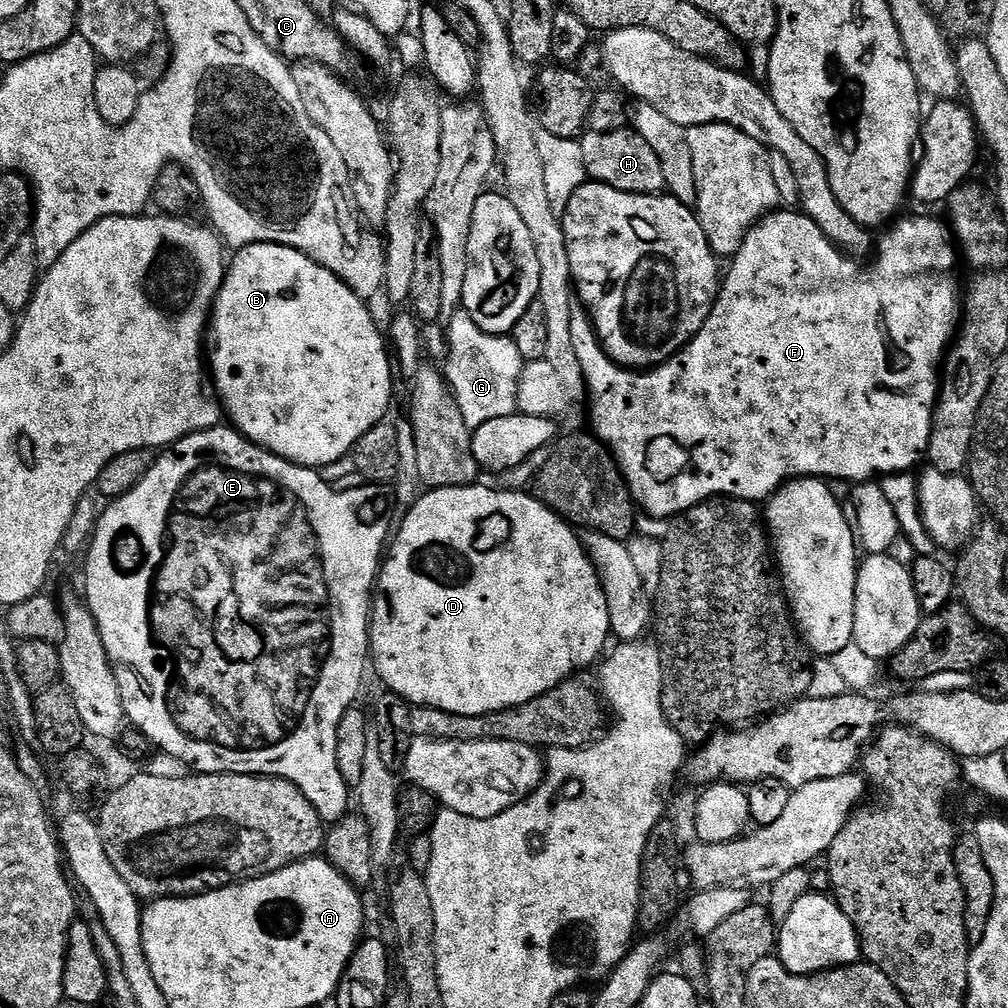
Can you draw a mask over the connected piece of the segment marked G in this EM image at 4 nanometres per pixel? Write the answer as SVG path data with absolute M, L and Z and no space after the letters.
M463 308L449 315L448 358L444 376L470 430L515 413L517 384L524 361L510 336L494 336L482 331Z

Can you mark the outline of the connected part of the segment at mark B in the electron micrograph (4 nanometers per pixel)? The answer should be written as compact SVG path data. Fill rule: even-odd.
M247 244L233 256L212 306L206 333L210 380L227 419L232 419L231 427L251 444L304 468L319 470L338 462L353 451L367 431L387 417L388 404L384 400L390 399L392 392L376 388L392 380L385 337L380 337L372 325L361 296L306 254L285 244ZM360 352L364 352L368 372L360 369Z

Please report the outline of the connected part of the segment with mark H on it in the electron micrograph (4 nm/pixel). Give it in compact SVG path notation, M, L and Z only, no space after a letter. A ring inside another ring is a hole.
M625 128L604 134L588 132L580 141L583 165L593 181L626 193L659 195L665 189L658 157L646 140L633 129Z

